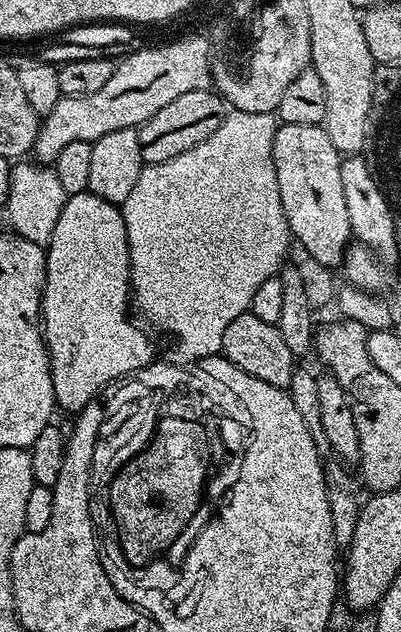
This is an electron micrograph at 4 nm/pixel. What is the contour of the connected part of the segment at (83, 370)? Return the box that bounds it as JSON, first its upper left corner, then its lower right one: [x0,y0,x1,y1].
[40,192,154,415]

